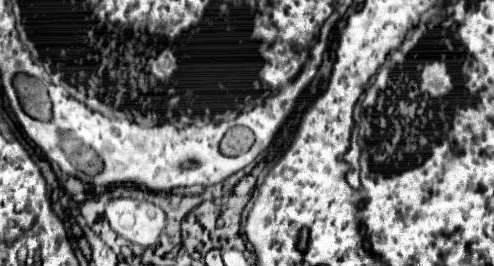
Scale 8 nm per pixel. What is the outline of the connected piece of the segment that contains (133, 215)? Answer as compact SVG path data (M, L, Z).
M131 196L109 200L105 206L105 218L117 234L145 248L155 244L165 228L165 214L159 206Z

